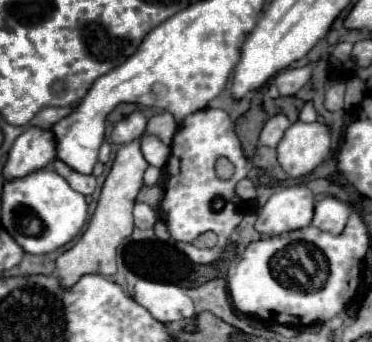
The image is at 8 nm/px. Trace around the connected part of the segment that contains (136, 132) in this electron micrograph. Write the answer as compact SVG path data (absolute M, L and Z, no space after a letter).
M134 111L132 115L124 117L120 123L116 123L114 131L112 131L112 141L114 143L128 143L134 141L138 137L142 137L142 133L146 131L148 119L142 111Z

